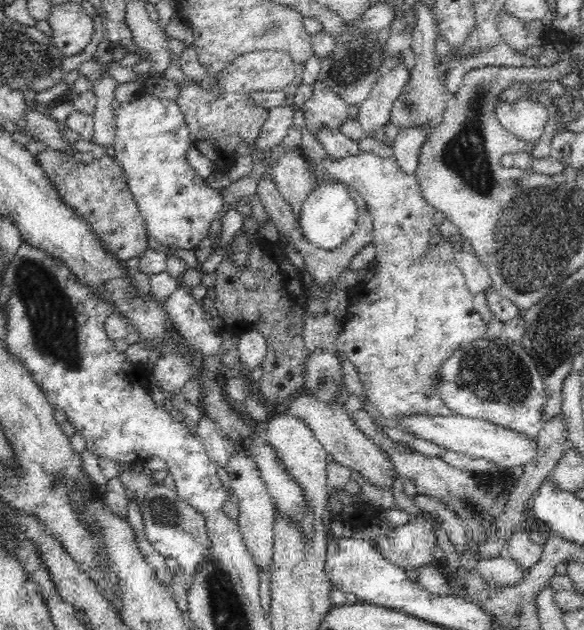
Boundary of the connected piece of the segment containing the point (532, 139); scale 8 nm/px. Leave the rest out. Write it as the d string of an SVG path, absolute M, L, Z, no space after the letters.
M531 99L512 103L501 101L493 112L503 128L531 145L538 143L545 131L545 125L548 125L547 106Z

